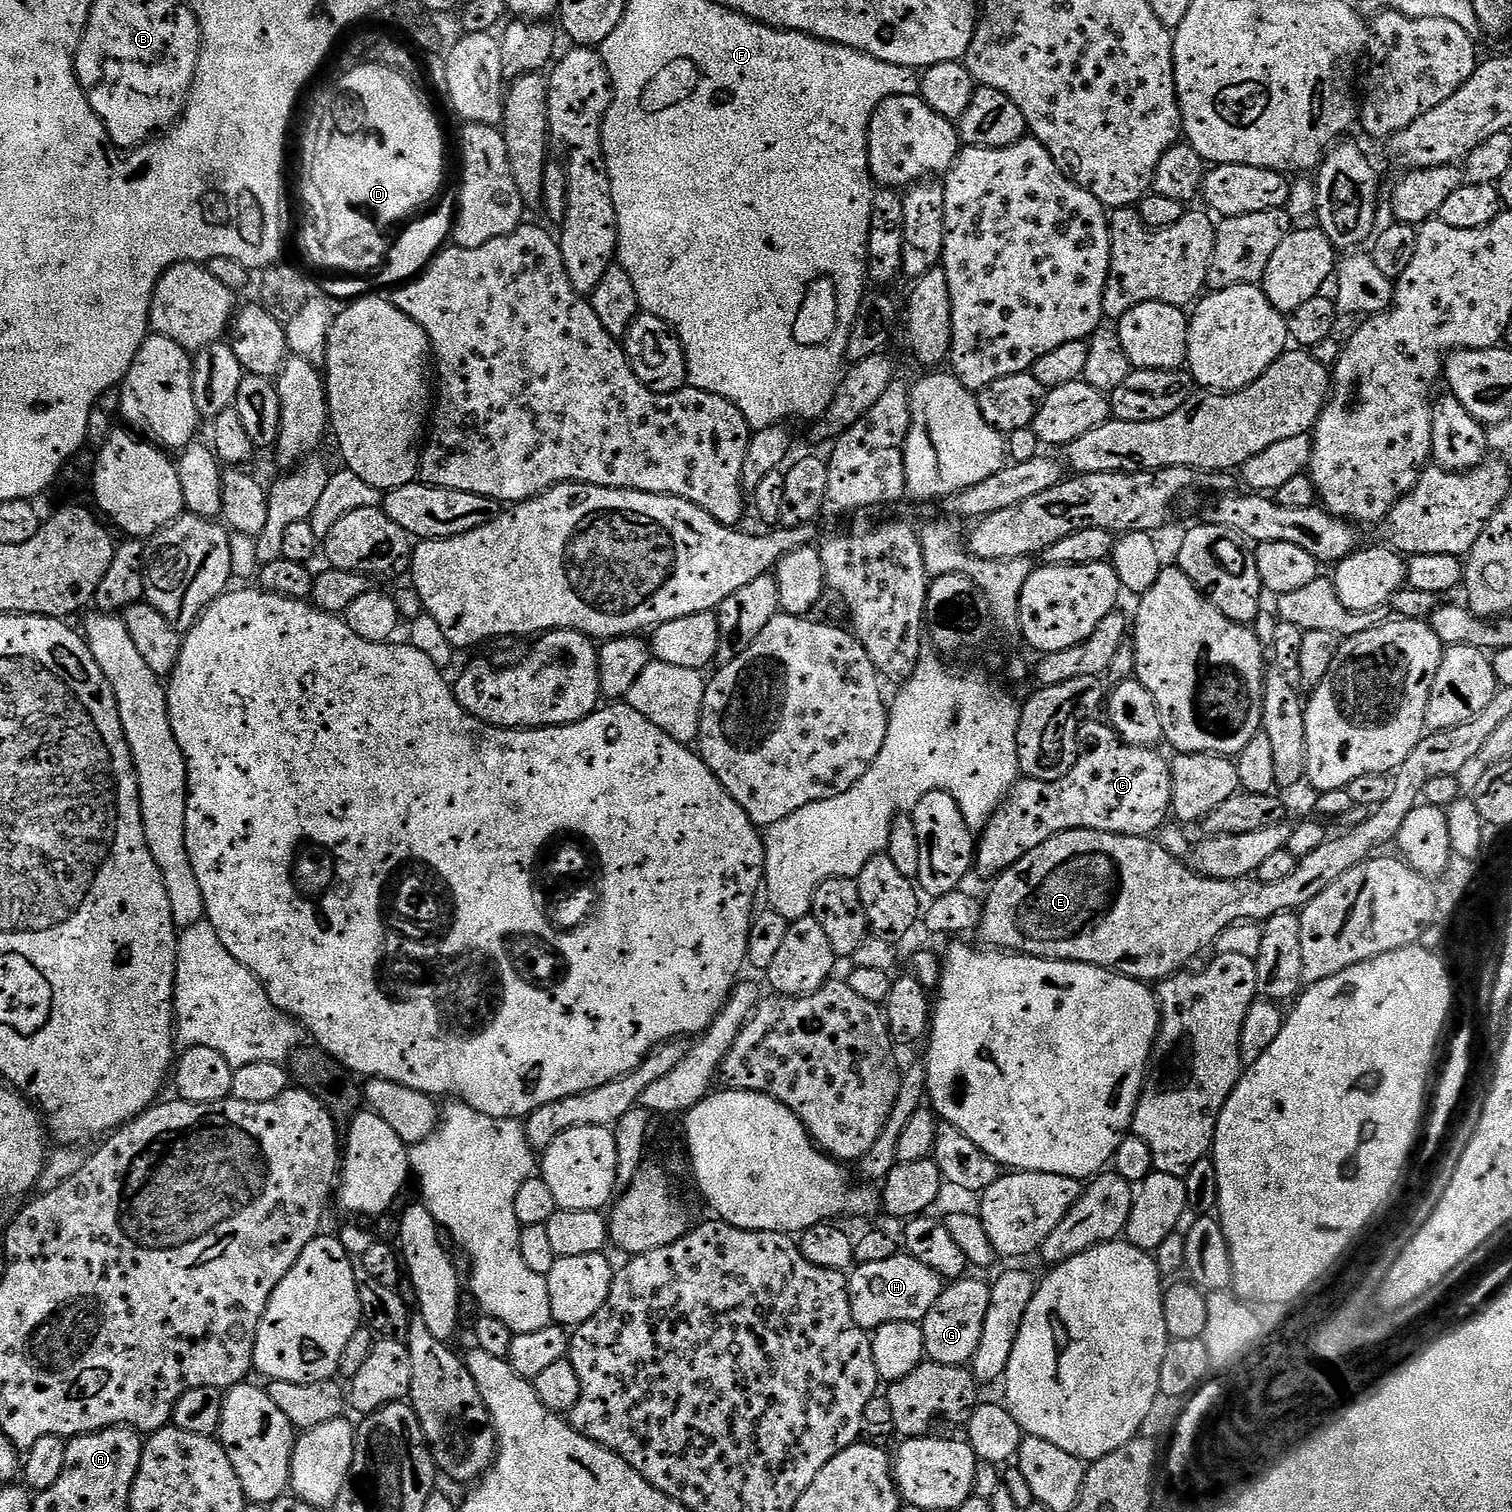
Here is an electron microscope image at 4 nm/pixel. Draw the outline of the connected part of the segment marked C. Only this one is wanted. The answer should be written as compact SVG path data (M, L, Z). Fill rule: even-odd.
M1111 735L1090 745L1061 780L1047 784L1044 780L1021 779L1011 789L1006 803L983 825L984 837L980 836L975 845L976 872L995 877L1004 871L1000 864L1008 868L1037 845L1066 830L1088 828L1120 838L1148 838L1163 826L1172 807L1170 764L1151 747L1126 744L1119 735Z

